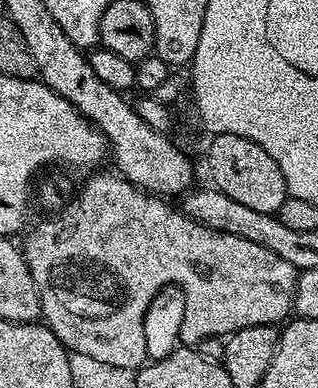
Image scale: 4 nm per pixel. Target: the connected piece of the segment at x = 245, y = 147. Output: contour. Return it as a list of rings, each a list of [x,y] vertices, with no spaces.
[[[215,134],[206,146],[206,166],[210,169],[213,189],[232,196],[239,204],[253,208],[256,212],[277,215],[280,204],[287,198],[284,176],[280,168],[260,144],[248,140],[246,135]]]

